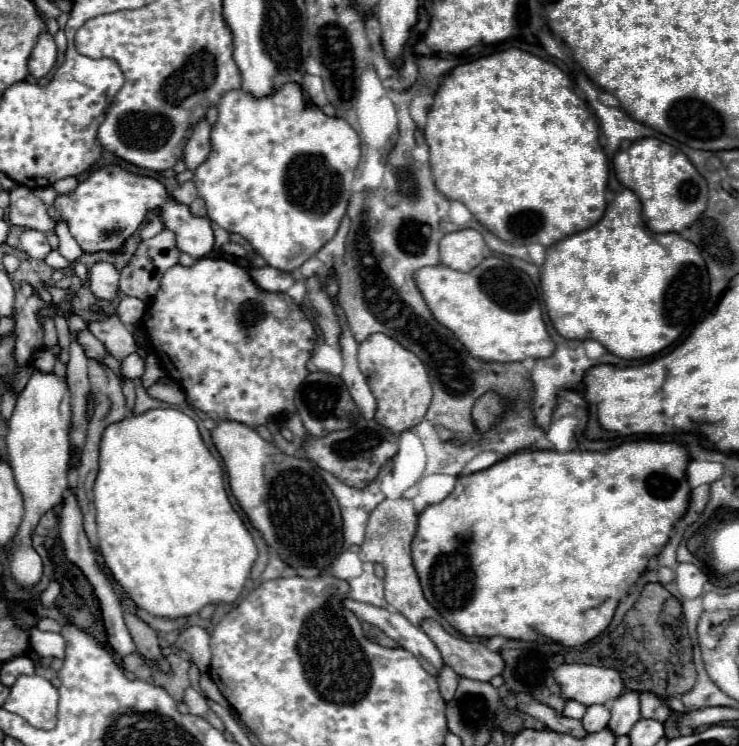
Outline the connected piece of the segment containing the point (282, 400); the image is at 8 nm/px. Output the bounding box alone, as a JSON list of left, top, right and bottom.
[143,258,317,428]

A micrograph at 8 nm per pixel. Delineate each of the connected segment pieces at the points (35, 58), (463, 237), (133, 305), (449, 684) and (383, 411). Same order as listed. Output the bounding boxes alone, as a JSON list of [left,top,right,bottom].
[[29,34,57,80],[439,230,489,272],[117,296,145,326],[437,666,457,702],[359,332,433,434]]

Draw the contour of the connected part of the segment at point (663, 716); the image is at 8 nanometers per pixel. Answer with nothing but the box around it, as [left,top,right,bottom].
[641,692,671,722]

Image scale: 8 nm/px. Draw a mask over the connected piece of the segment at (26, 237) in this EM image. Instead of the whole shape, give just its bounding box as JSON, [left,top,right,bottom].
[21,230,51,260]

